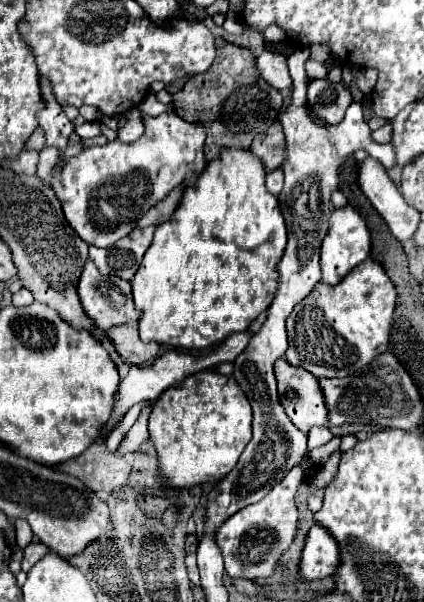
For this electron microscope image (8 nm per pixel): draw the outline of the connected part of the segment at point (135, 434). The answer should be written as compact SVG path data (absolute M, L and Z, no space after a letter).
M150 401L150 407L146 407L146 409L142 411L142 415L140 415L140 419L134 423L134 427L132 427L128 433L124 433L124 437L126 437L128 441L140 443L140 445L142 445L144 441L148 441L148 415L150 415L152 405L154 405L154 401Z

